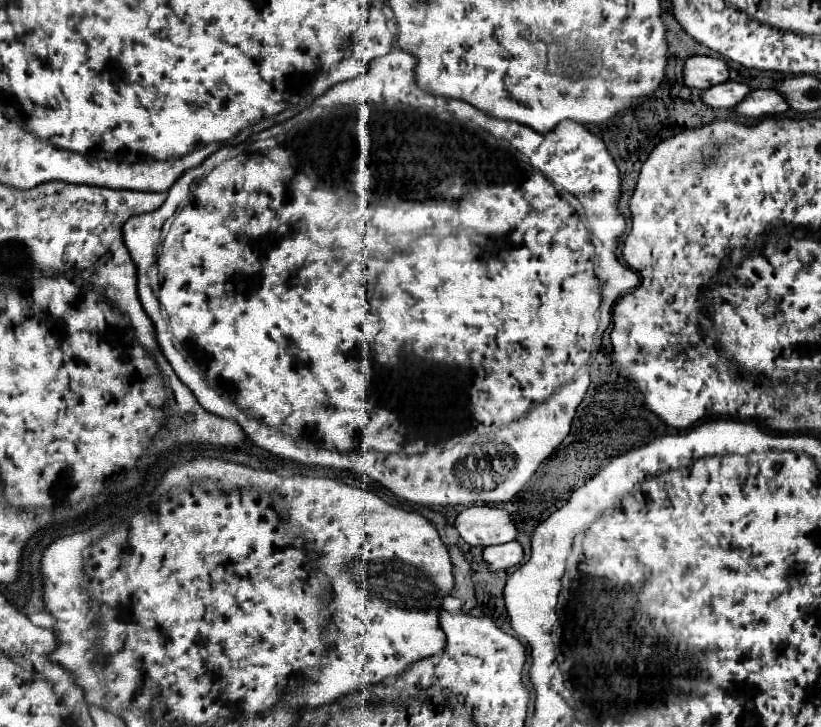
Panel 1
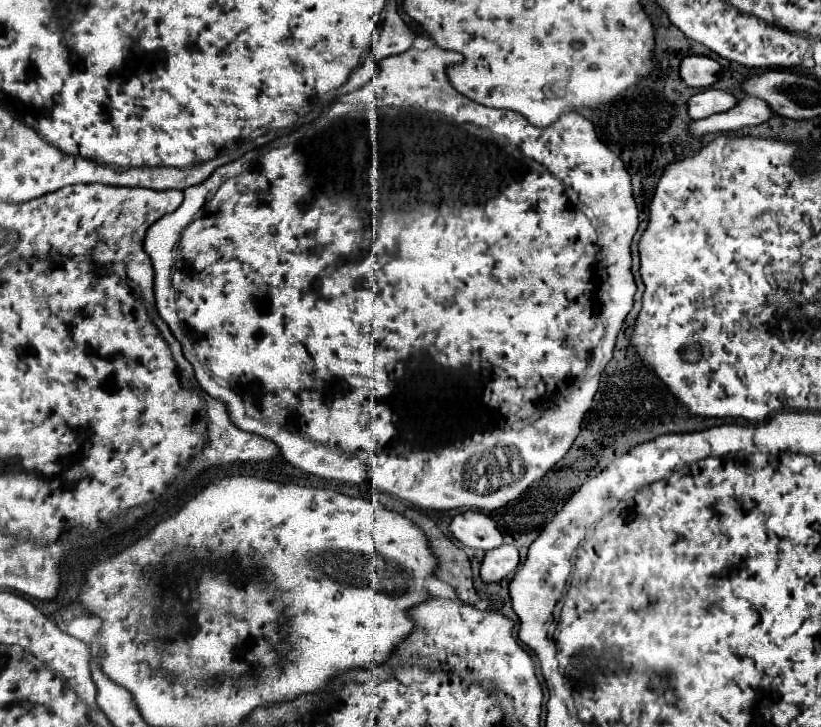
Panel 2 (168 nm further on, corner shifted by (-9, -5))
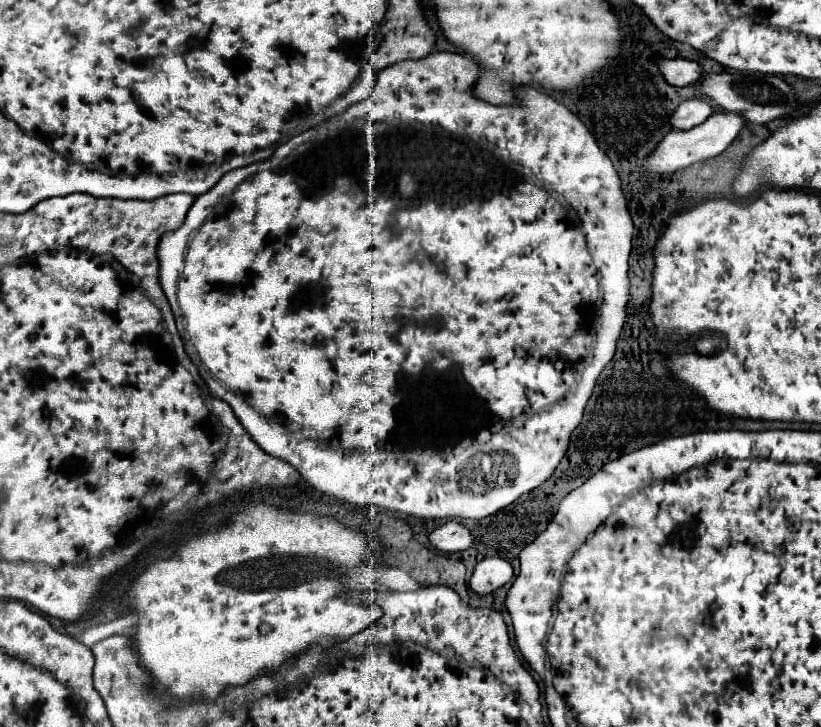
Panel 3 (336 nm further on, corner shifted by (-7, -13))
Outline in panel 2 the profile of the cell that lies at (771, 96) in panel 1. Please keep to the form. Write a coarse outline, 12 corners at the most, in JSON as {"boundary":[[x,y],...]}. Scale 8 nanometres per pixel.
{"boundary":[[743,98],[735,108],[695,120],[689,132],[733,132],[773,116],[761,98]]}

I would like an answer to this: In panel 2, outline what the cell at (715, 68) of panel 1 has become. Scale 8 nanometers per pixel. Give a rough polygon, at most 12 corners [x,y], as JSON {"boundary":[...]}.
{"boundary":[[685,56],[681,78],[707,88],[721,78],[721,66],[707,56]]}

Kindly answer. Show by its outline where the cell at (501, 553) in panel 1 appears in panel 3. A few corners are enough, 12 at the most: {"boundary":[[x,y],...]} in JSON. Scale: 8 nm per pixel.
{"boundary":[[483,558],[469,588],[485,596],[511,580],[513,568],[501,558]]}

